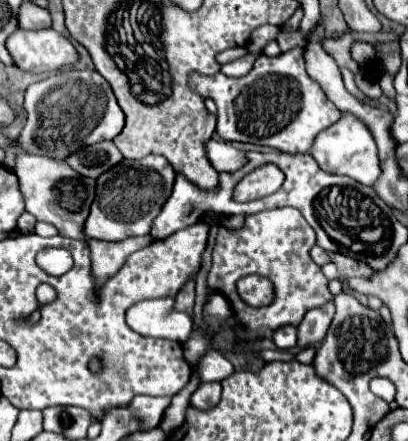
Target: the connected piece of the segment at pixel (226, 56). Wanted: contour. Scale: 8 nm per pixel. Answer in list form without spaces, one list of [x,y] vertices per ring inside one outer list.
[[[235,47],[228,50],[225,50],[223,52],[220,52],[216,55],[216,61],[220,64],[226,64],[228,62],[231,62],[237,58],[240,58],[244,56],[247,53],[247,50],[245,47]]]

